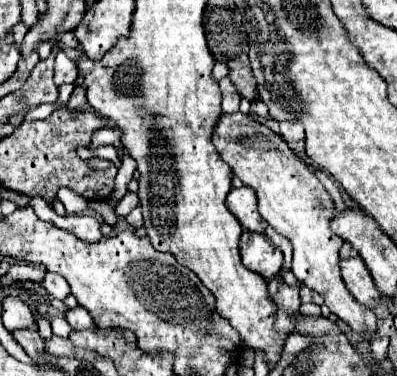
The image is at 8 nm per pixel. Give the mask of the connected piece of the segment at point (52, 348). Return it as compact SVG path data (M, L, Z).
M52 337L50 341L46 341L46 351L54 357L76 357L78 353L78 347L72 345L70 339L62 339L62 337Z

